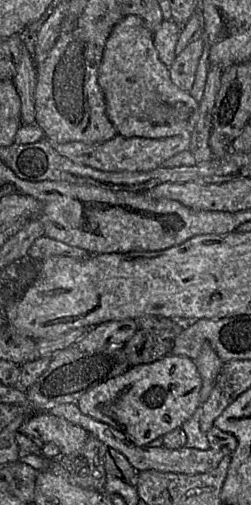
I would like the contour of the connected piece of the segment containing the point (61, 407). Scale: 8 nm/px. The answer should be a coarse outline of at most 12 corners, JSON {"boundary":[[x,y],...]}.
{"boundary":[[77,404],[47,412],[121,452],[138,471],[207,473],[232,452],[133,443],[123,432],[85,415]]}

